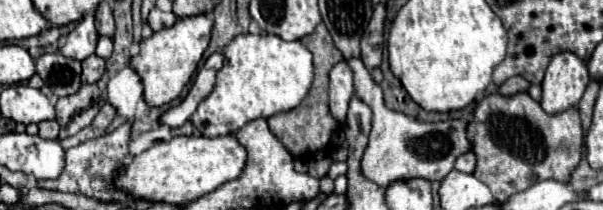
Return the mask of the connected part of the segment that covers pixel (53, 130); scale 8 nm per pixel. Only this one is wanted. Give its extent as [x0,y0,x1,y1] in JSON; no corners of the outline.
[39,121,59,139]

